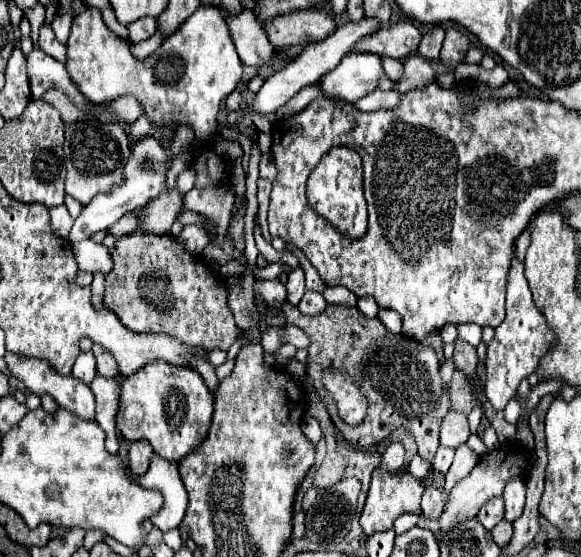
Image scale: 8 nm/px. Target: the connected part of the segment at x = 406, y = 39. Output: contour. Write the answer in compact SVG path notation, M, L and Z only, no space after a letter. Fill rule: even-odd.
M396 22L390 24L390 28L386 26L370 36L364 36L360 42L354 44L352 52L370 52L402 60L416 54L420 38L422 34L412 22Z

